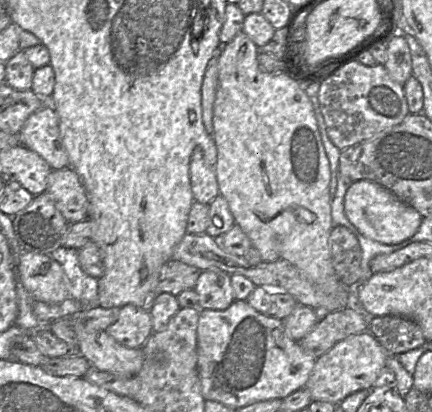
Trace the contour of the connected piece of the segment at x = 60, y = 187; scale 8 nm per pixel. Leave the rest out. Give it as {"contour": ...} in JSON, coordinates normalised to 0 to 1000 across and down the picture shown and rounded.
{"contour":[[[164,405],[120,410],[109,437],[106,468],[160,544],[185,539],[204,527],[197,456]]]}

